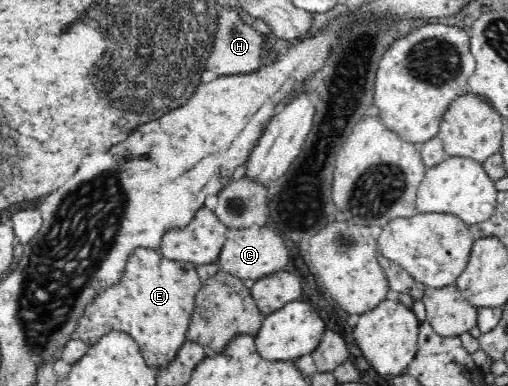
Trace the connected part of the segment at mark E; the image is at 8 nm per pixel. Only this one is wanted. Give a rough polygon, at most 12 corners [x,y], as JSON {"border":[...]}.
{"border":[[138,248],[78,339],[116,330],[166,368],[186,342],[195,265]]}

